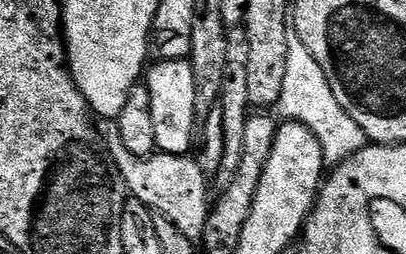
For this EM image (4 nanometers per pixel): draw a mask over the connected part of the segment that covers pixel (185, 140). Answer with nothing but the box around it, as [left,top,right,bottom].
[145,59,197,156]

